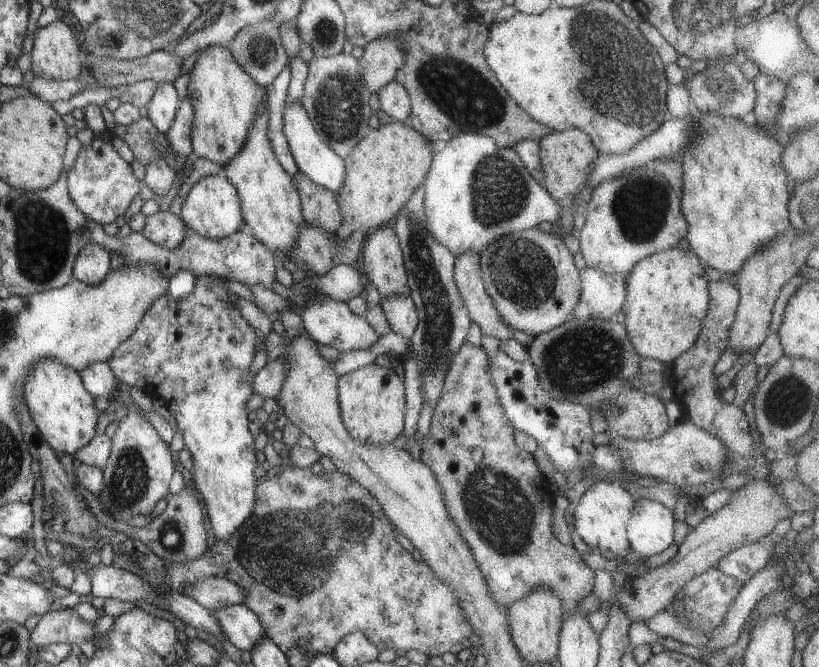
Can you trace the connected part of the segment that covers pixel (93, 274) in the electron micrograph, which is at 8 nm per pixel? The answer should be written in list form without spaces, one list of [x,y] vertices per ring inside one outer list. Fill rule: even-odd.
[[[86,244],[80,251],[72,271],[72,279],[80,280],[88,286],[100,284],[105,276],[111,272],[111,255],[100,244]]]

